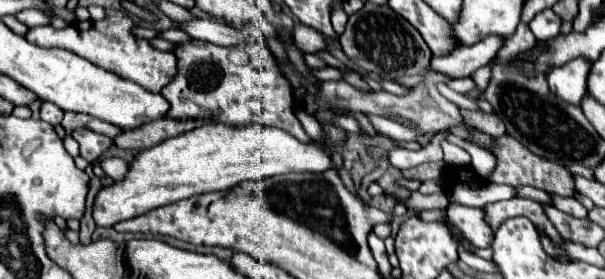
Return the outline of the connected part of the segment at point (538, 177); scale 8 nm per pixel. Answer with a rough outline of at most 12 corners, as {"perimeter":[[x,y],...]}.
{"perimeter":[[511,136],[495,138],[493,184],[533,186],[575,196],[563,164],[527,152]]}

